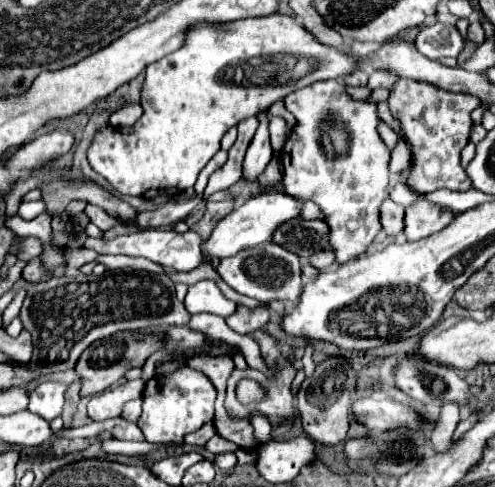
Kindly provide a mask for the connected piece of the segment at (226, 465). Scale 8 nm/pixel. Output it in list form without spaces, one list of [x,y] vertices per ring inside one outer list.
[[[219,453],[219,455],[215,455],[215,465],[219,467],[219,469],[225,469],[225,471],[229,471],[229,469],[233,469],[235,465],[237,465],[237,457],[235,457],[235,453]]]

